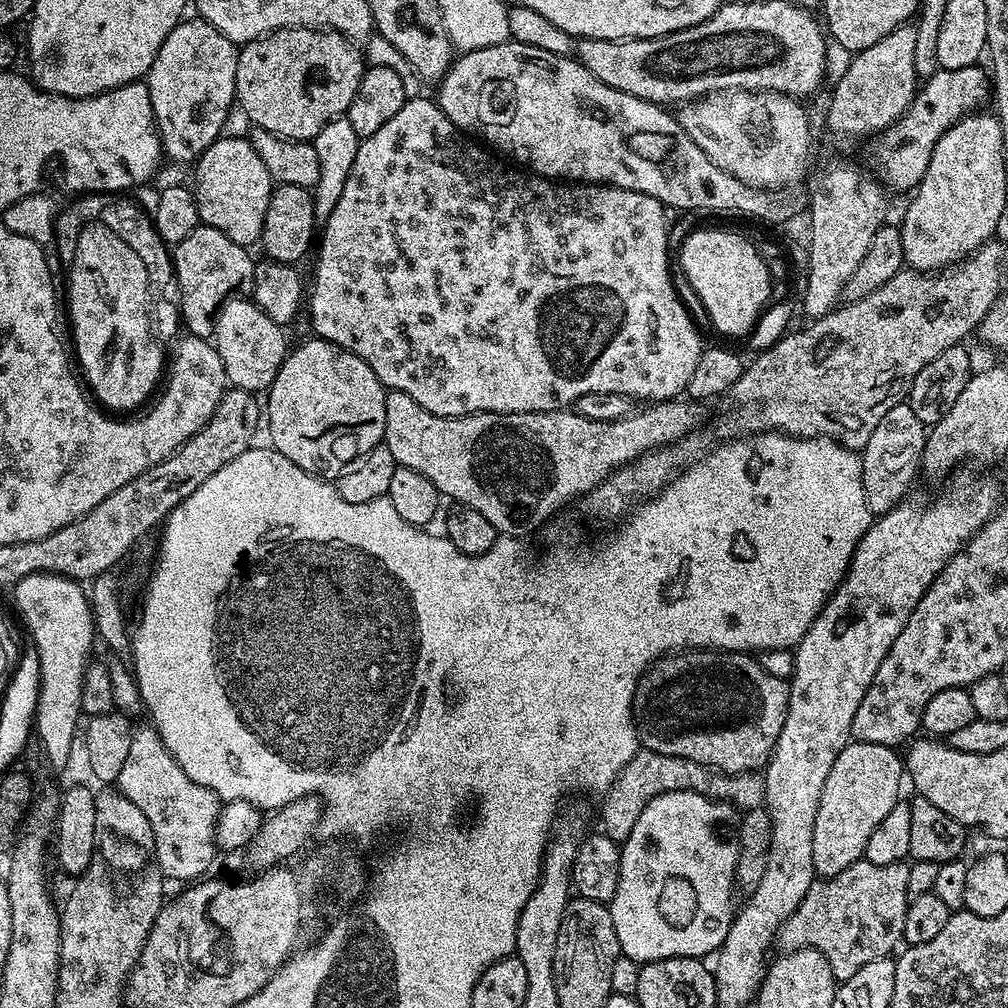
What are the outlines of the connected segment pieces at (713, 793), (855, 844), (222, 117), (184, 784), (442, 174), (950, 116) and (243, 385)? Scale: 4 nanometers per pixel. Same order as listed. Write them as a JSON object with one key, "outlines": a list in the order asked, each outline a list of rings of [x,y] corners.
{"outlines":[[[[638,750],[630,762],[617,774],[614,783],[603,793],[600,804],[600,824],[602,832],[617,842],[623,842],[634,830],[634,822],[638,822],[638,814],[658,794],[671,792],[693,792],[702,794],[711,800],[721,800],[731,804],[733,809],[741,813],[764,807],[766,798],[766,782],[759,771],[754,772],[717,772],[705,764],[694,762],[690,758],[678,758],[670,754],[658,754],[647,750]]],[[[850,742],[842,754],[834,758],[826,786],[822,786],[818,818],[814,818],[814,870],[817,877],[842,874],[846,866],[863,857],[866,842],[870,842],[870,834],[874,834],[874,826],[878,826],[901,799],[900,779],[903,781],[905,776],[901,753],[895,748]]],[[[199,18],[181,19],[179,24],[166,34],[166,42],[162,42],[162,50],[158,50],[158,58],[150,66],[146,77],[146,87],[150,94],[150,106],[154,110],[156,128],[160,131],[160,146],[165,157],[172,160],[189,160],[195,162],[215,140],[220,139],[225,131],[224,123],[228,120],[228,111],[234,108],[236,99],[236,75],[238,74],[237,45],[226,38],[226,34],[218,34],[210,22]]],[[[137,725],[133,729],[130,749],[116,786],[149,819],[161,875],[170,880],[188,880],[184,882],[203,877],[216,854],[216,820],[221,801],[210,789],[198,786],[182,770],[152,725]]],[[[418,99],[405,100],[402,110],[398,110],[386,126],[361,139],[350,178],[346,178],[346,186],[342,186],[342,194],[330,218],[323,221],[324,233],[321,231],[318,236],[320,249],[314,252],[316,269],[312,280],[310,276],[310,291],[306,296],[306,314],[308,310],[316,331],[313,333],[362,358],[385,389],[410,394],[418,406],[439,416],[469,416],[475,412],[559,412],[575,405],[578,398],[595,392],[617,392],[629,398],[649,396],[647,399],[652,402],[679,397],[687,389],[694,366],[698,366],[702,343],[691,314],[676,297],[676,288],[668,273],[670,231],[663,222],[665,205],[650,194],[613,188],[611,184],[555,184],[546,176],[529,174],[519,167],[507,168],[503,159],[489,156],[487,147],[456,128],[435,99]]],[[[971,64],[965,68],[940,68],[939,71],[919,85],[916,97],[912,99],[912,104],[902,115],[889,126],[885,132],[879,133],[871,141],[872,144],[872,164],[877,168],[878,179],[885,189],[893,193],[911,193],[919,184],[923,175],[926,174],[930,165],[931,155],[934,154],[935,144],[952,126],[963,119],[966,114],[975,113],[983,100],[987,101],[990,96],[990,80],[980,66]]],[[[251,299],[225,300],[223,308],[216,313],[214,343],[222,358],[229,385],[253,394],[267,390],[290,351],[290,344],[284,341],[284,332],[285,329],[275,324],[272,319],[266,318],[266,314],[262,314],[260,307],[252,303]]]]}

